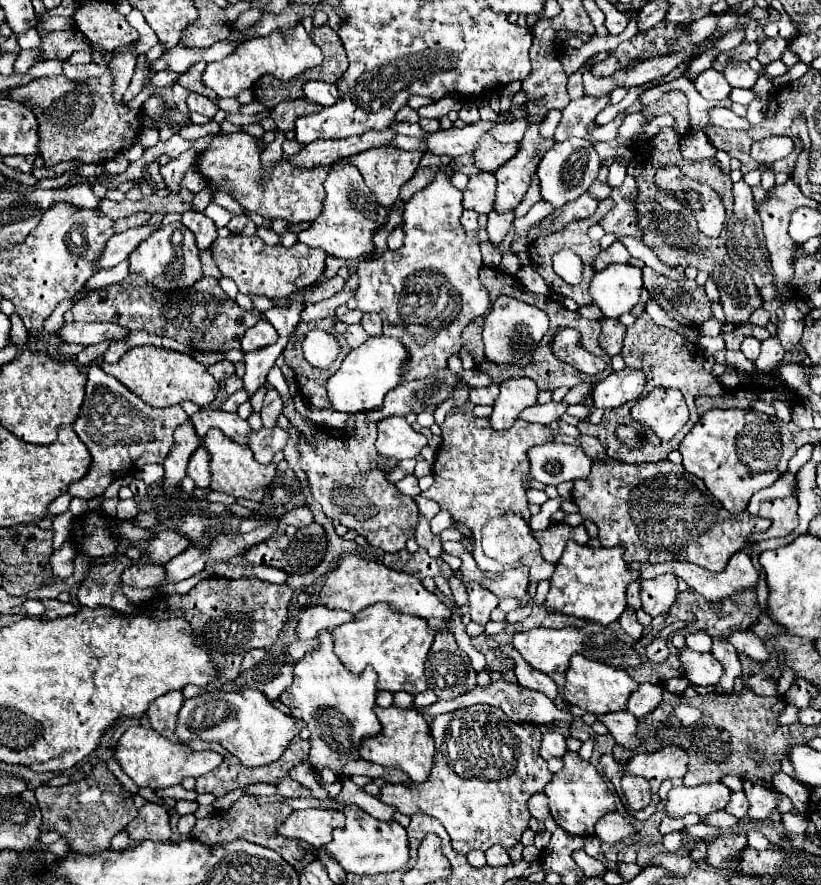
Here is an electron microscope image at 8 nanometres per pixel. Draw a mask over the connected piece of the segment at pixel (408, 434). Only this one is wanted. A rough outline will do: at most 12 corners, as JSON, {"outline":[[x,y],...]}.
{"outline":[[406,418],[378,422],[376,450],[396,462],[416,458],[426,436]]}

